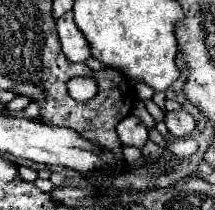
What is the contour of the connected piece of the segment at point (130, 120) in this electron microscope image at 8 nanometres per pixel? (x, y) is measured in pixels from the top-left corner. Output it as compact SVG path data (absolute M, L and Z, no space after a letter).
M129 114L127 118L123 118L117 124L117 134L119 134L119 140L123 144L129 144L129 146L143 148L143 144L147 142L147 128L145 128L145 124L133 114Z

